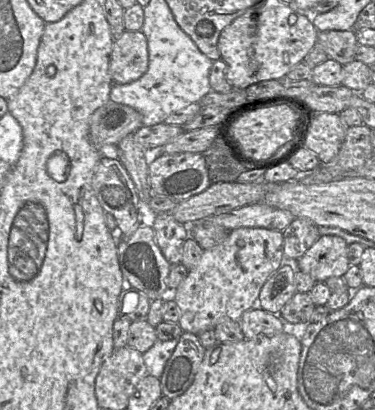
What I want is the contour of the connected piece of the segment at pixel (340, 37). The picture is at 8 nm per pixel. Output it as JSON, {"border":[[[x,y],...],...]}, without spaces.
{"border":[[[354,30],[318,32],[317,44],[342,66],[355,60],[358,41]]]}

